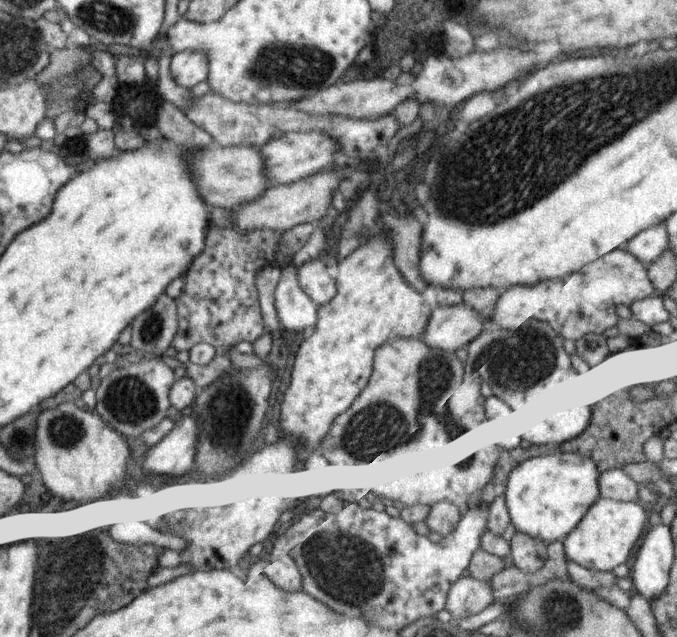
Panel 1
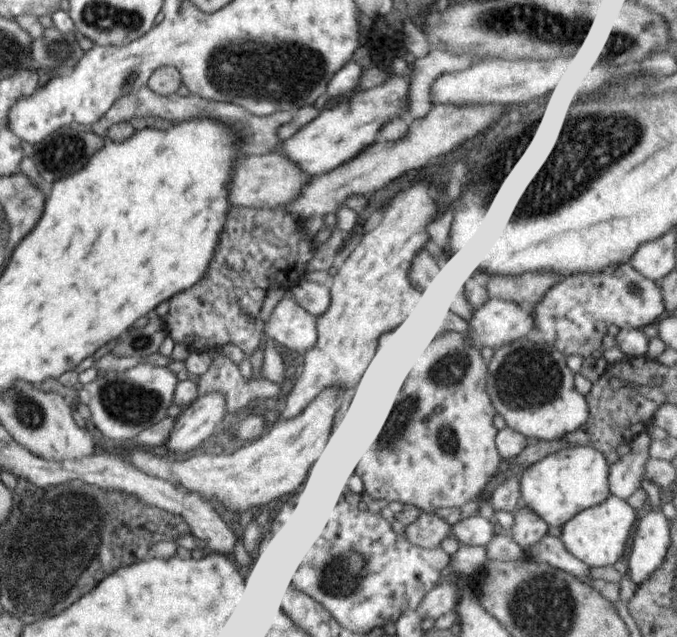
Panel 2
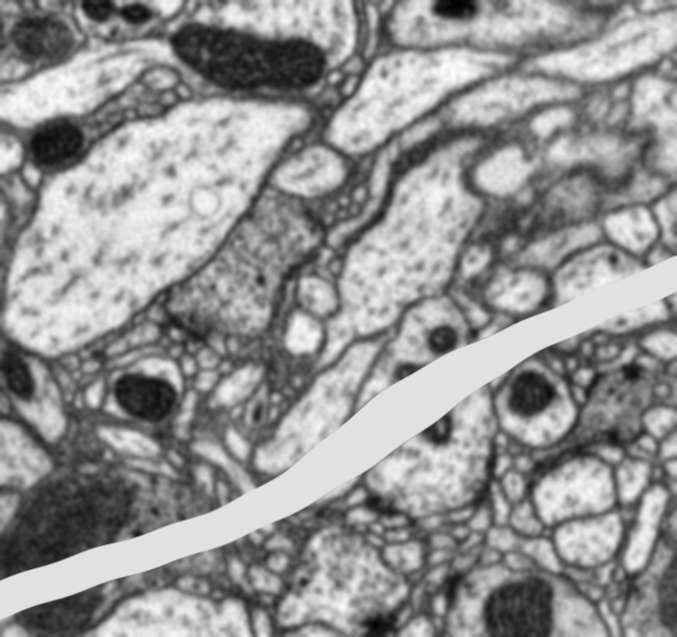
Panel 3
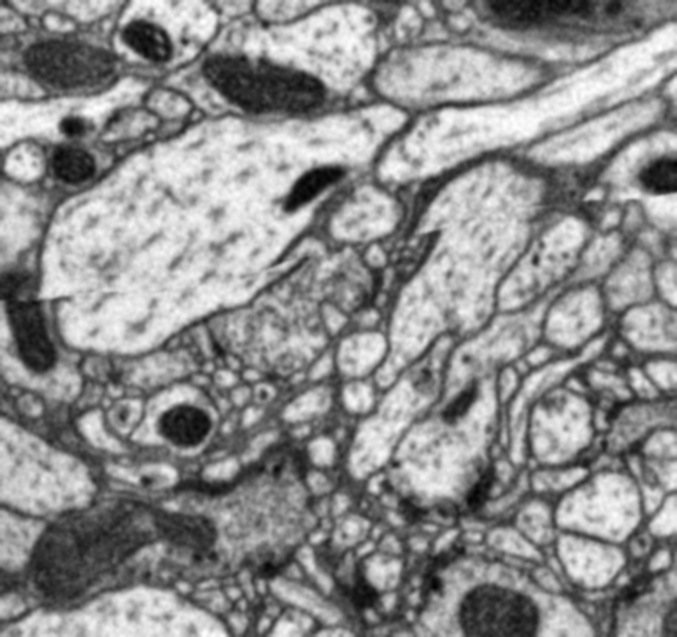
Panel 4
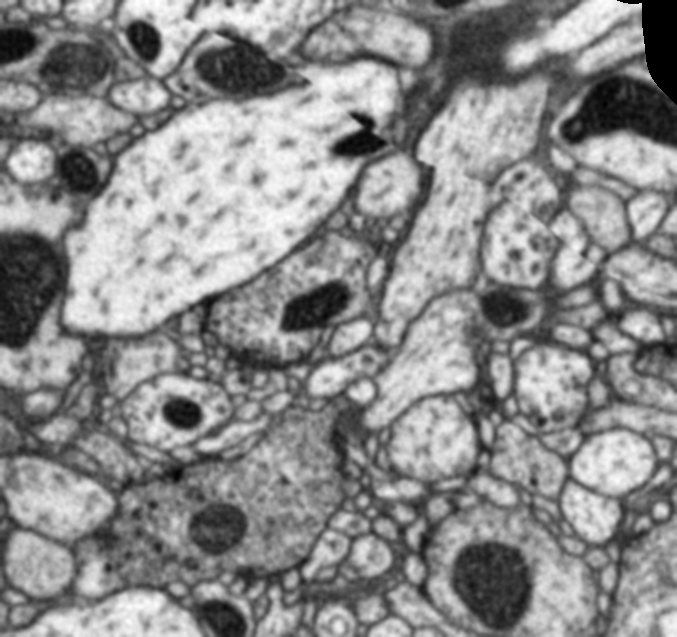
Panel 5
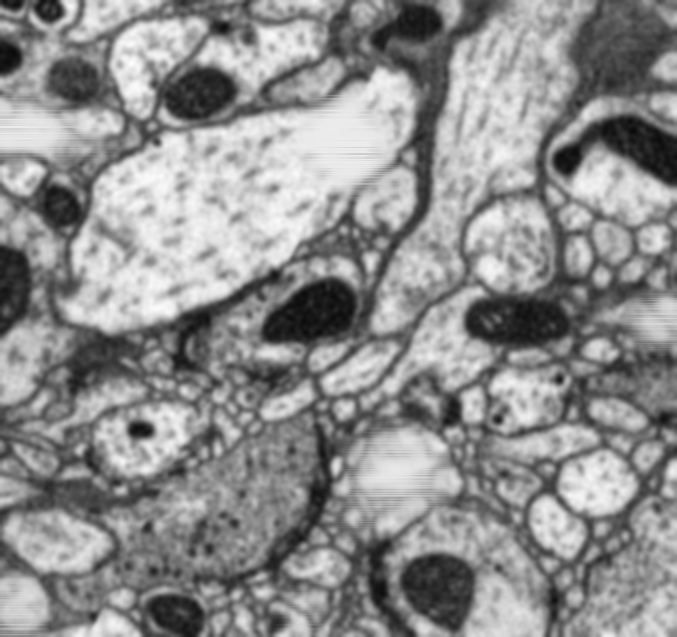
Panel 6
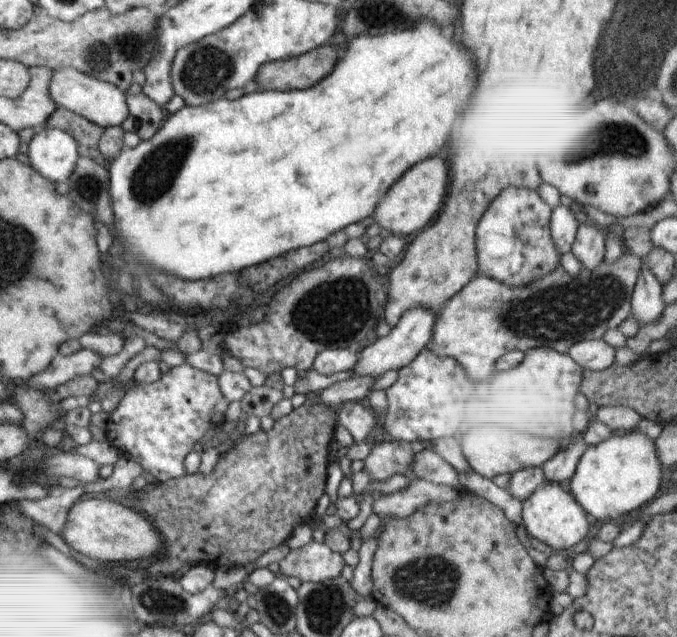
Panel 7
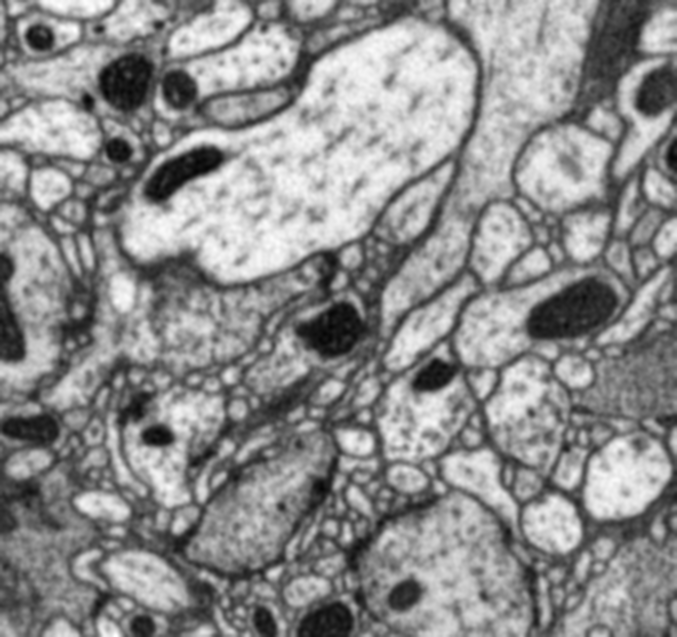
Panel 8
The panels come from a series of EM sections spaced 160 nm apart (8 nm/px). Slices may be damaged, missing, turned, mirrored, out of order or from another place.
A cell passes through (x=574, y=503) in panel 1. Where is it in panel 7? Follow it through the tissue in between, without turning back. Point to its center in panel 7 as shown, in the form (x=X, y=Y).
(x=623, y=473)

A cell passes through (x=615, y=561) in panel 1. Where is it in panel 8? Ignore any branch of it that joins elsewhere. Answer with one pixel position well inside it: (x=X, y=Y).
(x=551, y=525)

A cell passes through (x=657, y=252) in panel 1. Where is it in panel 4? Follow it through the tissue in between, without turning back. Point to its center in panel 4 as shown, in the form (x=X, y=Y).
(x=675, y=286)

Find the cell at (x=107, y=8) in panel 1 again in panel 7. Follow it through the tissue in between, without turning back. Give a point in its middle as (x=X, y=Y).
(x=201, y=14)

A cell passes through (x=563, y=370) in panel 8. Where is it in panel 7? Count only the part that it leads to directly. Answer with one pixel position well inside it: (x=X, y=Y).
(x=596, y=355)

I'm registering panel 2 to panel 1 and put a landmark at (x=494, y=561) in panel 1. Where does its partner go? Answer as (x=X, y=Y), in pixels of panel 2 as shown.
(x=493, y=554)

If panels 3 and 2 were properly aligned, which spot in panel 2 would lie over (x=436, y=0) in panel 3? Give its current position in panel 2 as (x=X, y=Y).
(x=440, y=17)

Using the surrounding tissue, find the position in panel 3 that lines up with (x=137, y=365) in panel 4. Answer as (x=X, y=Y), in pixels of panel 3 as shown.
(x=104, y=343)

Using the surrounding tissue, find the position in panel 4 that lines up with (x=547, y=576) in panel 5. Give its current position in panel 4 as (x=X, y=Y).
(x=532, y=617)

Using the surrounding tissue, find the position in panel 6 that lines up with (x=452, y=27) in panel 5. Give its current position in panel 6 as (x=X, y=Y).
(x=459, y=53)

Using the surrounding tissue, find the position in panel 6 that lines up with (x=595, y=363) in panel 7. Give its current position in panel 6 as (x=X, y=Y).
(x=588, y=367)

